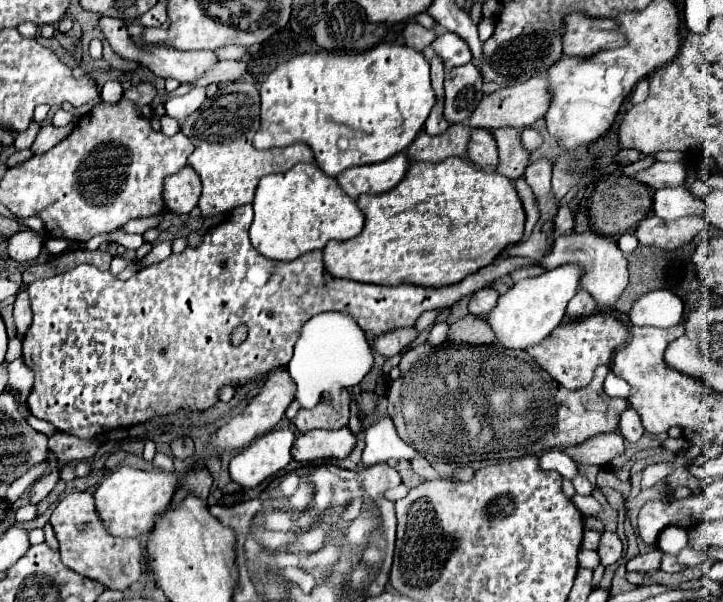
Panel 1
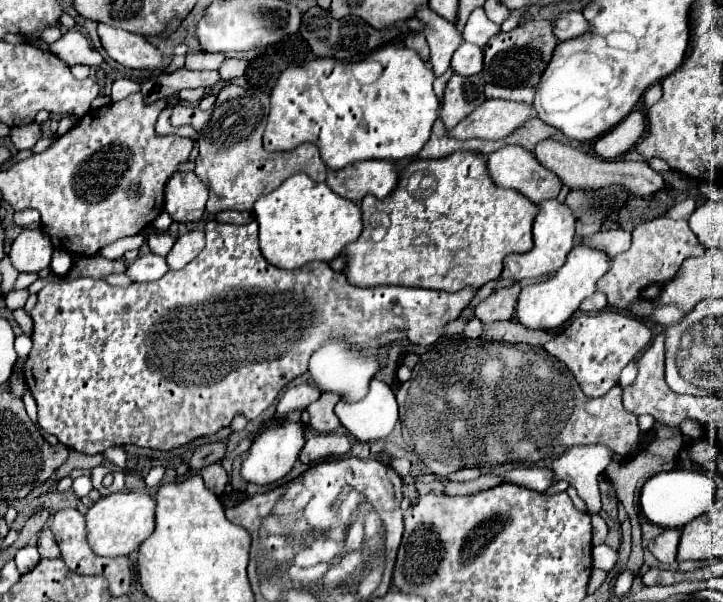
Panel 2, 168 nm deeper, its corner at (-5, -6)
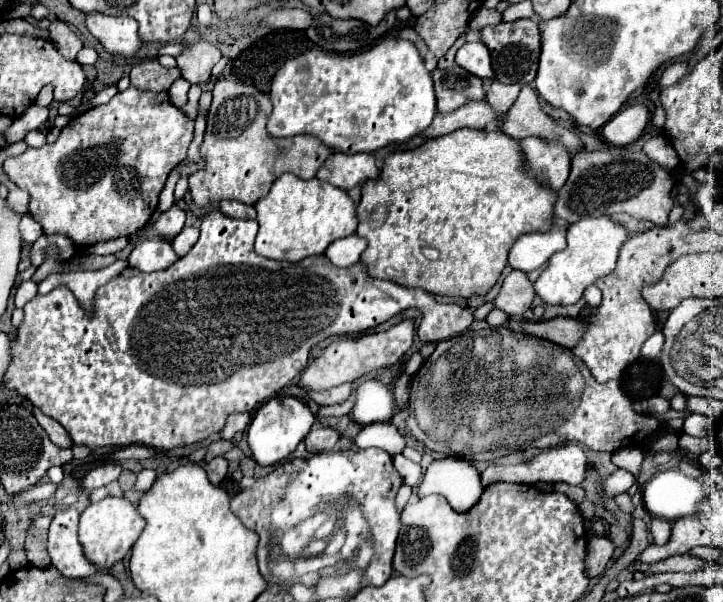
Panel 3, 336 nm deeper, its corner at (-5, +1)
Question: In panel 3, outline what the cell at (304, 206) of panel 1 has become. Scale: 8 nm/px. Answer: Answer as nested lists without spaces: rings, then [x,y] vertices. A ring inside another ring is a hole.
[[[282,174],[270,188],[270,192],[256,202],[258,210],[258,236],[256,236],[256,254],[272,260],[298,262],[306,256],[324,254],[328,244],[338,238],[350,236],[356,232],[356,204],[346,190],[336,188],[318,178],[302,180],[296,174]]]

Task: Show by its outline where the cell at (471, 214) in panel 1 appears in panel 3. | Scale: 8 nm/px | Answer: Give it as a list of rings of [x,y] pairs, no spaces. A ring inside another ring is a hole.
[[[458,130],[440,138],[432,138],[430,142],[408,150],[408,152],[392,152],[386,156],[384,166],[380,170],[380,178],[378,180],[368,180],[362,186],[362,200],[358,204],[358,230],[356,234],[368,240],[368,248],[362,252],[360,260],[362,264],[366,264],[368,274],[374,278],[386,278],[386,280],[394,280],[396,284],[402,286],[414,286],[414,288],[422,288],[428,290],[432,294],[442,294],[442,296],[462,296],[462,298],[470,298],[472,294],[486,294],[498,280],[498,276],[502,274],[504,266],[506,266],[506,258],[508,252],[512,248],[512,244],[516,242],[518,236],[522,234],[532,234],[532,232],[548,232],[552,226],[552,218],[554,218],[554,202],[556,202],[556,194],[552,190],[546,190],[540,182],[536,182],[536,178],[532,178],[522,162],[520,156],[520,146],[514,138],[502,134],[500,130]],[[424,244],[432,244],[438,248],[438,252],[434,250],[422,250]]]

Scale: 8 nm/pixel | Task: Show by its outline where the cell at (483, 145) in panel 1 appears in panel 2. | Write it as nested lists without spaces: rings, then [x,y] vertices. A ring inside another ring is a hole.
[[[508,145],[504,149],[498,149],[496,153],[490,153],[488,155],[488,171],[490,171],[490,177],[500,187],[516,189],[522,195],[526,195],[532,203],[542,203],[542,201],[548,201],[548,199],[556,199],[562,191],[562,181],[556,177],[556,173],[552,173],[544,165],[540,165],[536,161],[536,157],[520,145]]]

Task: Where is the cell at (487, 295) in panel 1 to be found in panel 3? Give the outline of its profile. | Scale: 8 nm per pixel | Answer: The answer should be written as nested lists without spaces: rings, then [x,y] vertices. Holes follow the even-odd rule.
[[[512,270],[504,278],[502,288],[494,298],[494,308],[506,312],[508,316],[522,316],[530,308],[534,296],[536,294],[532,282],[526,278],[526,274],[520,270]]]

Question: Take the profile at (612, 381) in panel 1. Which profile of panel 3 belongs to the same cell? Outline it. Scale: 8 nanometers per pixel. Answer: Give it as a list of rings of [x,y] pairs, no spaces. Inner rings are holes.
[[[654,332],[654,334],[642,344],[640,358],[644,358],[644,360],[654,360],[654,358],[660,354],[662,346],[664,346],[664,336],[662,336],[662,332]]]

